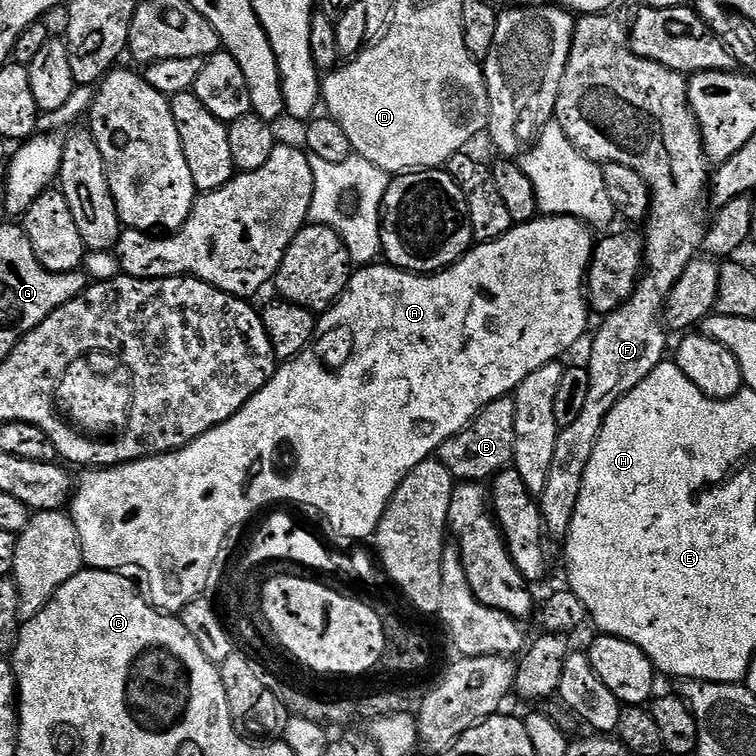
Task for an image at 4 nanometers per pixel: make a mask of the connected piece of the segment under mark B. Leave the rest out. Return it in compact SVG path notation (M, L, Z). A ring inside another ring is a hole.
M506 395L490 402L467 428L451 436L438 450L438 460L457 481L484 482L513 463L516 438L515 402L511 395Z

